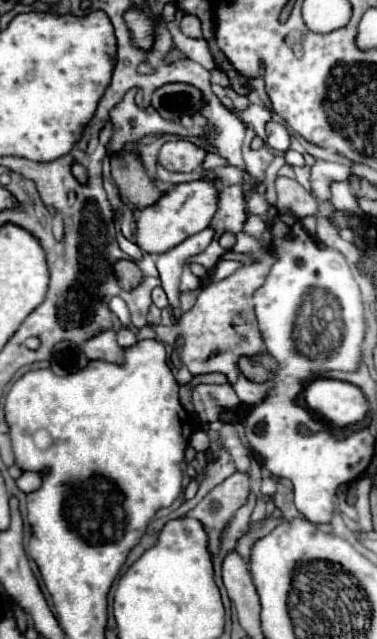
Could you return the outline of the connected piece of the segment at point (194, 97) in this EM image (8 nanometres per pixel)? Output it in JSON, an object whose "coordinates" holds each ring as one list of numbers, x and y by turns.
{"coordinates":[[166,84,152,94,152,106,164,120,178,122,184,114,200,112,206,102,204,94,190,84]]}

